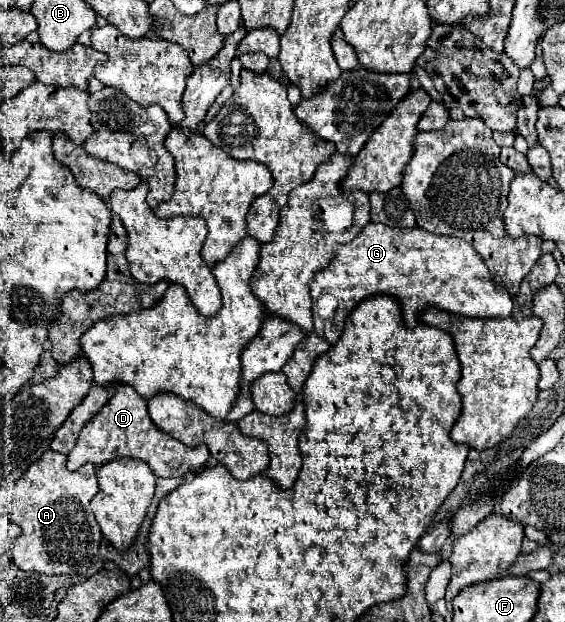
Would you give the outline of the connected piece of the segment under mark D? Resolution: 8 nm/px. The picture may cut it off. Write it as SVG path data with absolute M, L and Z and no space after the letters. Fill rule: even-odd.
M115 387L115 395L107 401L107 405L93 417L93 421L89 421L81 429L75 447L67 455L67 467L69 471L77 471L85 463L101 467L109 461L125 457L145 461L157 477L183 477L189 471L199 471L205 467L209 449L185 447L183 443L177 443L177 439L165 435L163 431L157 431L147 415L145 399L141 399L133 391L133 387Z

